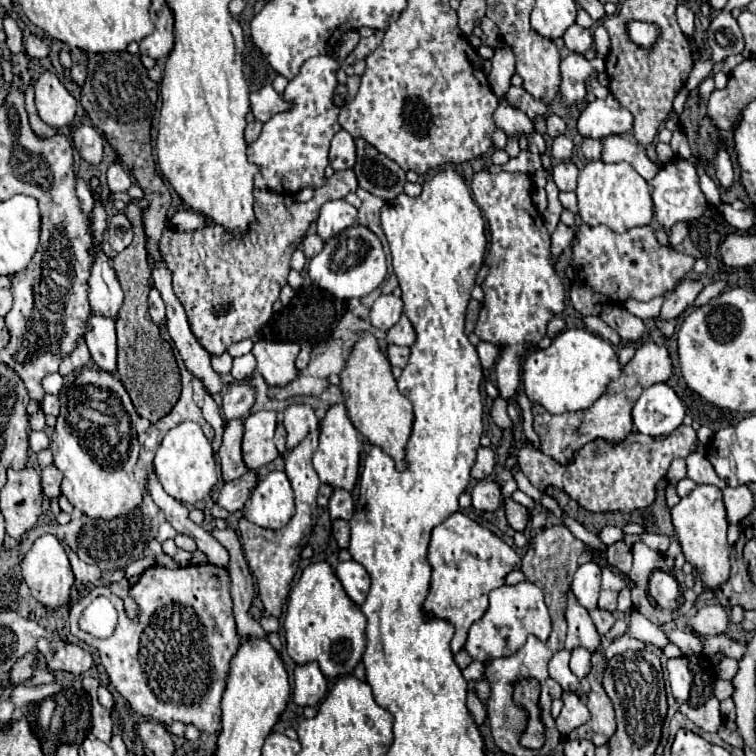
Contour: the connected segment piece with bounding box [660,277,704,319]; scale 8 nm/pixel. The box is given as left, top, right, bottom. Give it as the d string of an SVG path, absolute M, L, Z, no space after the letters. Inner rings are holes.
M682 279L674 291L670 291L670 295L666 295L666 301L662 305L660 317L662 319L672 319L678 317L686 307L692 305L692 301L698 297L698 293L704 289L704 285L700 281L694 279Z

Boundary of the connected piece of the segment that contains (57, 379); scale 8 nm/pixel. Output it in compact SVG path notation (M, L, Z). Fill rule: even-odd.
M52 373L48 377L42 379L42 387L46 393L52 393L52 395L58 395L60 389L62 389L62 375L60 373Z

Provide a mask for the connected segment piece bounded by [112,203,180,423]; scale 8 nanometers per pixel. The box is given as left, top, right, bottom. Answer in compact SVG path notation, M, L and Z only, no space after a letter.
M130 203L124 209L126 217L134 229L134 241L112 259L112 267L118 275L118 281L124 291L124 303L120 307L116 319L117 336L117 371L116 375L122 385L126 387L136 411L140 417L148 419L150 423L158 423L166 417L180 397L180 373L172 353L172 347L160 337L158 325L152 321L148 313L148 291L150 291L150 275L152 269L148 265L148 251L146 251L146 233L142 211Z

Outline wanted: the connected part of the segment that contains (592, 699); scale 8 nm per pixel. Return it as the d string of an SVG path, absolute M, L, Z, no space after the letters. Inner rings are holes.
M592 653L592 669L580 681L580 689L578 689L580 701L590 709L590 719L568 736L569 739L588 739L596 747L606 745L608 739L616 731L612 701L608 699L608 695L602 689L604 665L606 665L606 661L604 661L602 653Z

